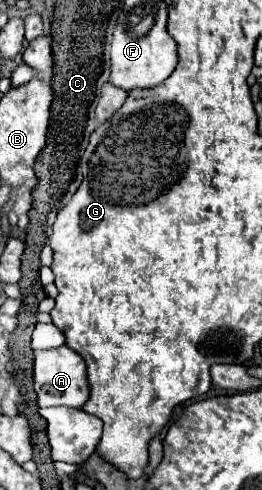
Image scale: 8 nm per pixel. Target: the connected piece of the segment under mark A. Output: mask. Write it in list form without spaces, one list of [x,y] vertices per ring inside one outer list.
[[[58,347],[46,351],[34,351],[34,389],[38,395],[40,407],[54,407],[66,405],[74,409],[82,409],[84,403],[90,399],[90,387],[86,379],[86,363],[84,359],[74,353],[72,349]]]

